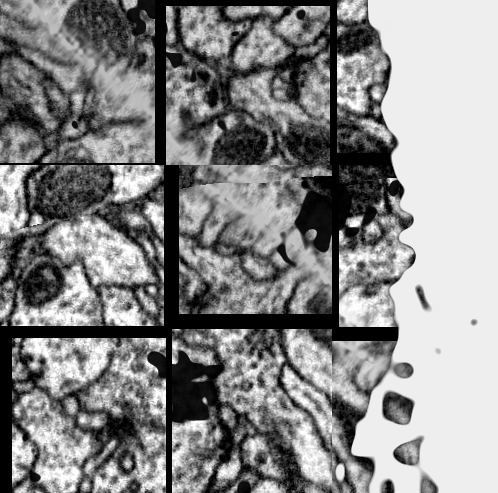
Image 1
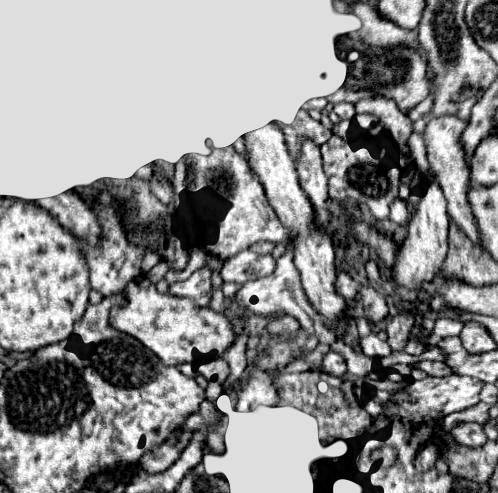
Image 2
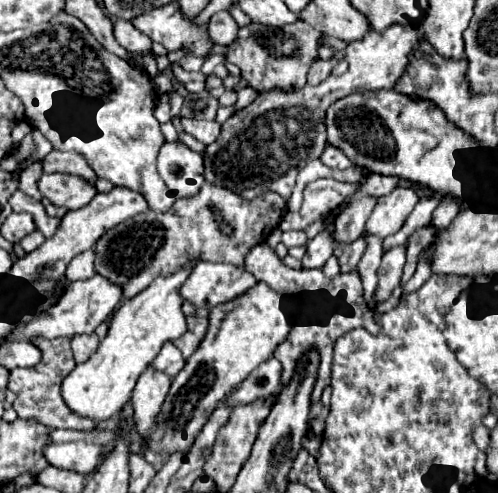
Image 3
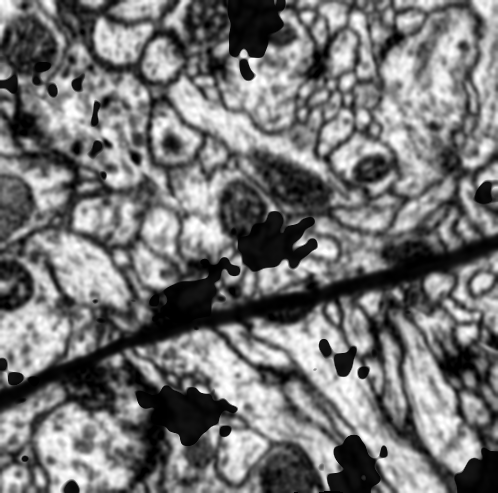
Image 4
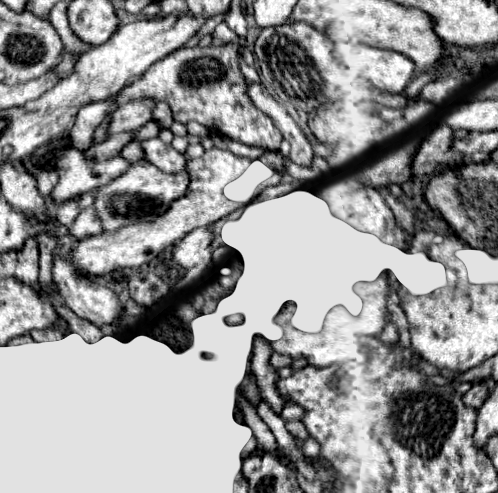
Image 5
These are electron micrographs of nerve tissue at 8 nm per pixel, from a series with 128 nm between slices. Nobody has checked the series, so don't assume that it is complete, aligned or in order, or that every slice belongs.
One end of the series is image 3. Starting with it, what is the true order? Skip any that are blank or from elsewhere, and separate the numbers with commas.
3, 1, 4, 5, 2

